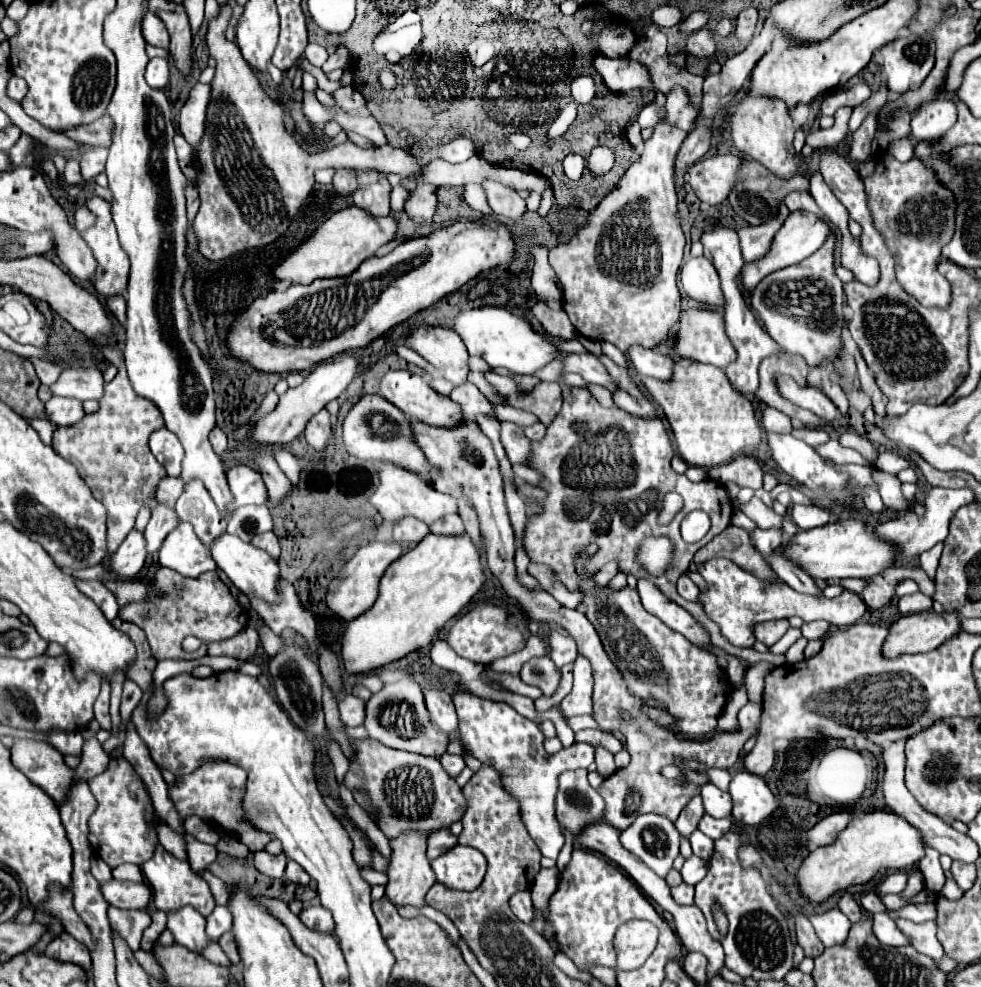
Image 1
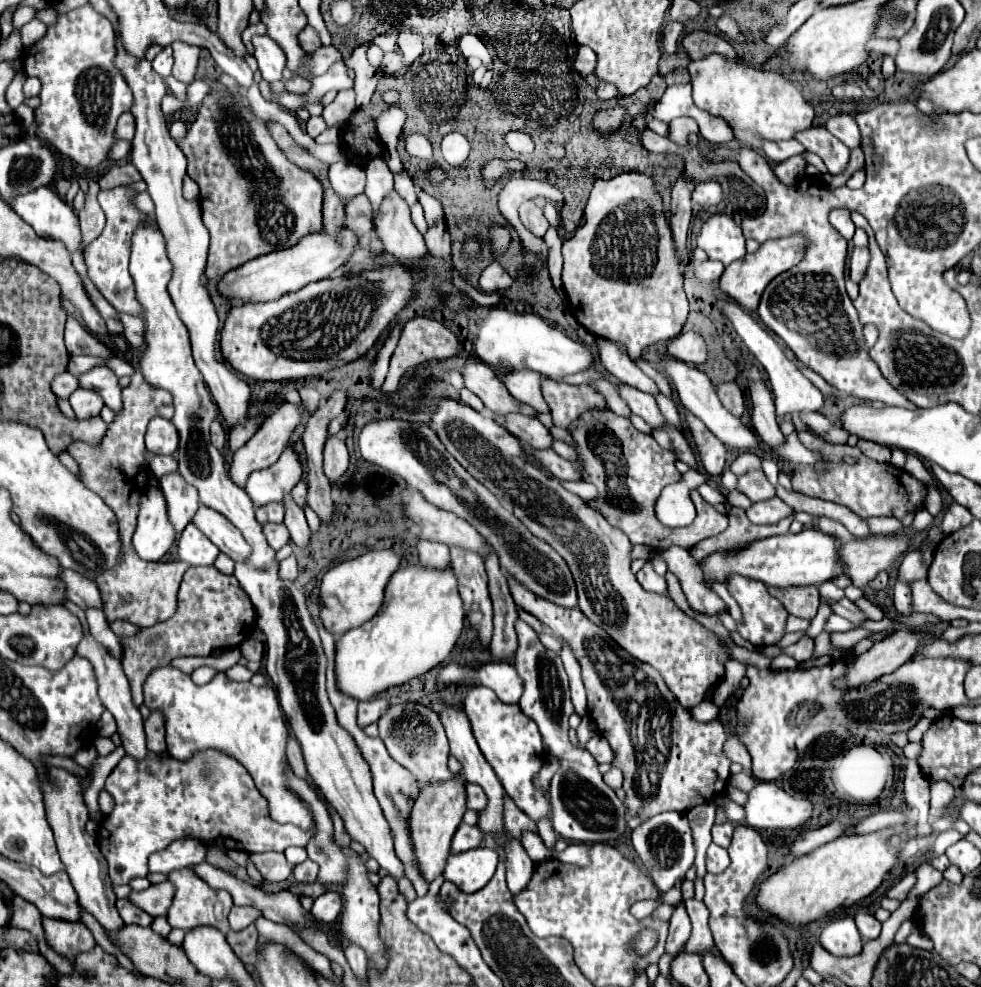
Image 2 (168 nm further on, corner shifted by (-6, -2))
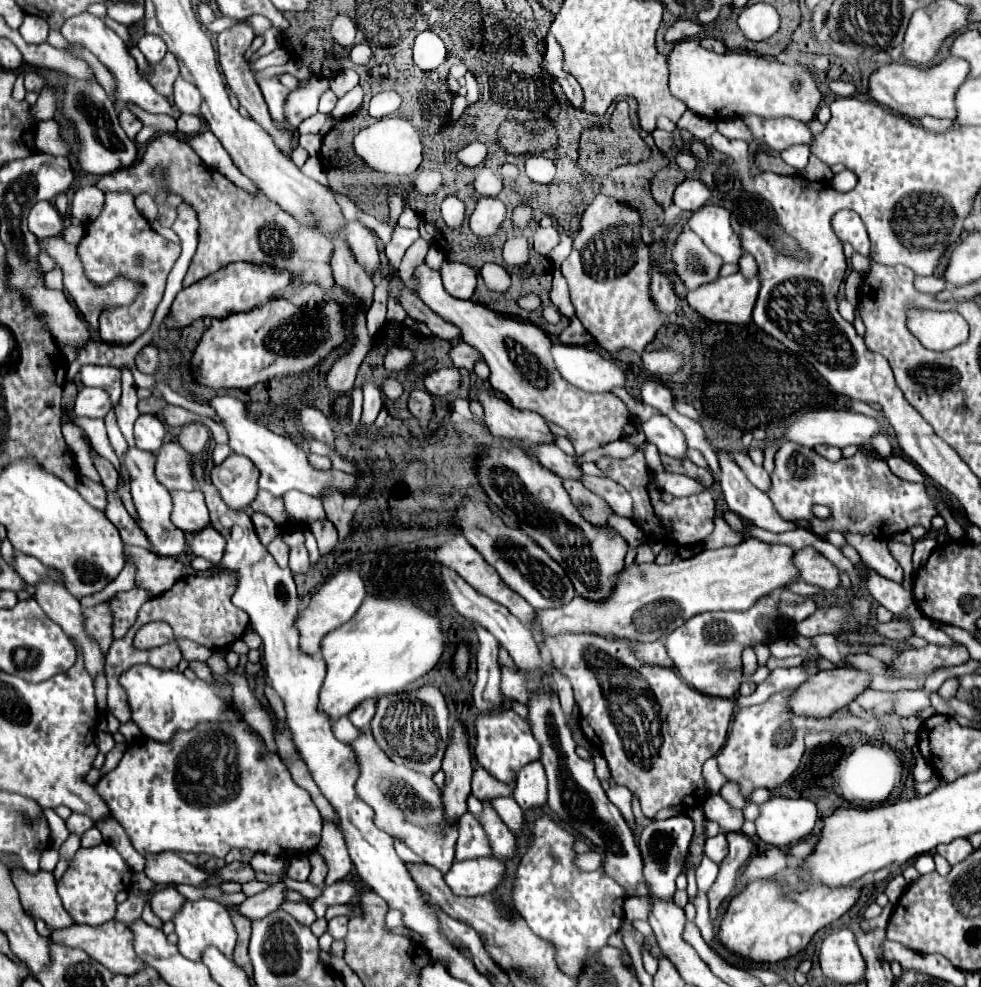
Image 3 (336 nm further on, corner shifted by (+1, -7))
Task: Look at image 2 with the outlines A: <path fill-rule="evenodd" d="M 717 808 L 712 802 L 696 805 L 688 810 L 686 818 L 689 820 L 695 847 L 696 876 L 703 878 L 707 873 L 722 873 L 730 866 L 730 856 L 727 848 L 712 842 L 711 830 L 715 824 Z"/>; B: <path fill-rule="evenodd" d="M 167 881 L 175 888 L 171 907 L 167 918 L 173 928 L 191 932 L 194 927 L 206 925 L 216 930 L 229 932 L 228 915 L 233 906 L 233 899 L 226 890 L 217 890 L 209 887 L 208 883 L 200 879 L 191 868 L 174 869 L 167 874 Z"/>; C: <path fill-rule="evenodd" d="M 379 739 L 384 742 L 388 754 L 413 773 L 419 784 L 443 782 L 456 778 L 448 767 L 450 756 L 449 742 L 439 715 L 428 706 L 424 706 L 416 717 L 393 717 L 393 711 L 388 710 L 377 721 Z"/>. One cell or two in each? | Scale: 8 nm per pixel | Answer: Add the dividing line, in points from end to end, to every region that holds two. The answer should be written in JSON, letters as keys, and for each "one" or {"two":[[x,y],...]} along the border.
{"A":{"two":[[713,842],[705,851],[704,863],[707,871]]},"B":"one","C":"one"}

